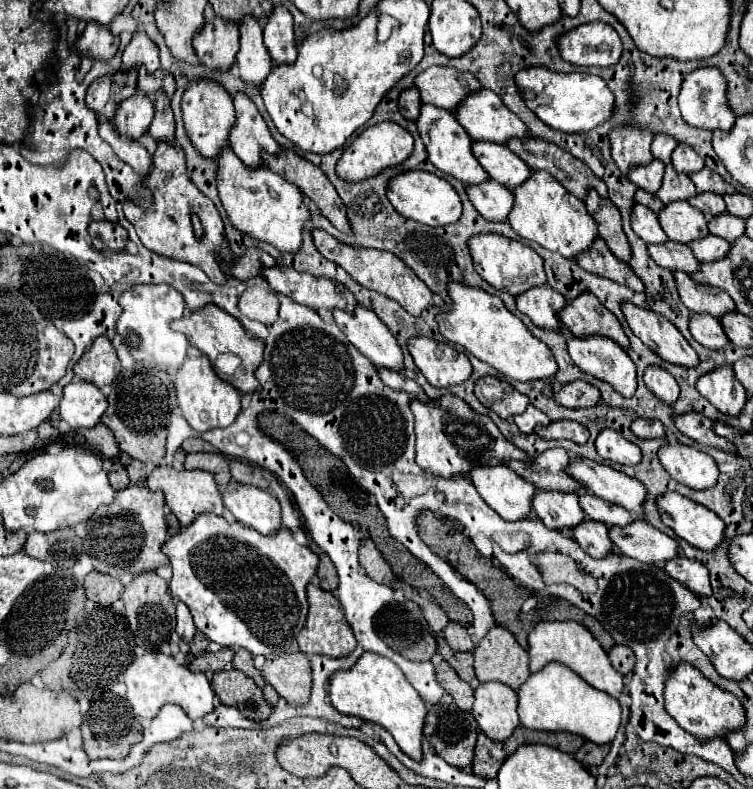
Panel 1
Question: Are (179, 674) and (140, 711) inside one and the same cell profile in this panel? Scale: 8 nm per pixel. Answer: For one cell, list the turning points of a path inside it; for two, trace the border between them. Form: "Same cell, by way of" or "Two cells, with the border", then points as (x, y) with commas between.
Same cell, by way of (159, 693)

